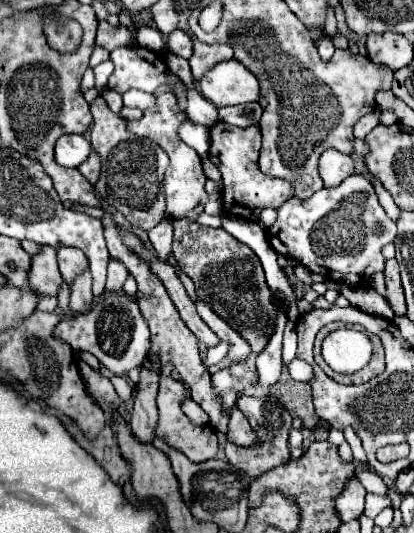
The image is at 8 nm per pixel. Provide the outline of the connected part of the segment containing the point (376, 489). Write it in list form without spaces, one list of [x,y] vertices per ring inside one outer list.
[[[360,467],[358,469],[358,477],[360,477],[360,481],[362,481],[362,485],[364,485],[364,489],[368,493],[376,493],[376,495],[386,497],[386,489],[388,487],[382,481],[382,477],[379,477],[376,473],[372,473],[368,467]]]

